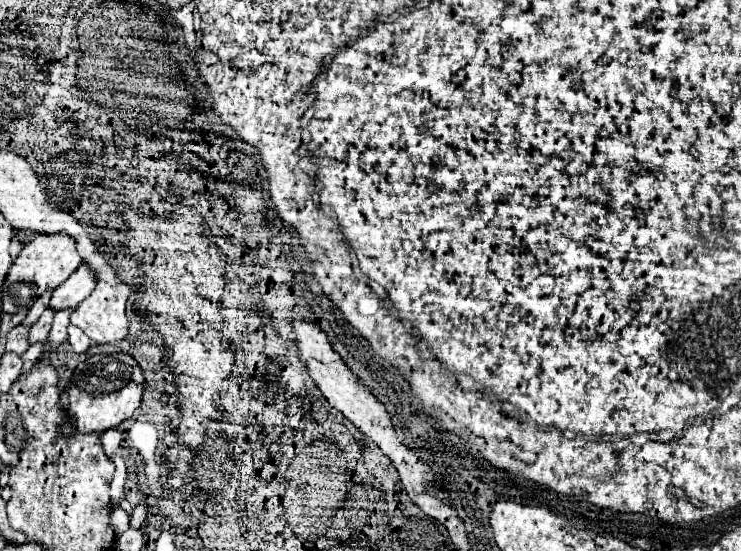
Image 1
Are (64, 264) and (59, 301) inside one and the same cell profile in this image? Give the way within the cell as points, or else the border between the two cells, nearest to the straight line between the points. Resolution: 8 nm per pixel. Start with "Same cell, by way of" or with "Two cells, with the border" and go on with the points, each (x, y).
Two cells, with the border (52, 292), (56, 290), (56, 287), (64, 283), (68, 277), (71, 277), (83, 264)

